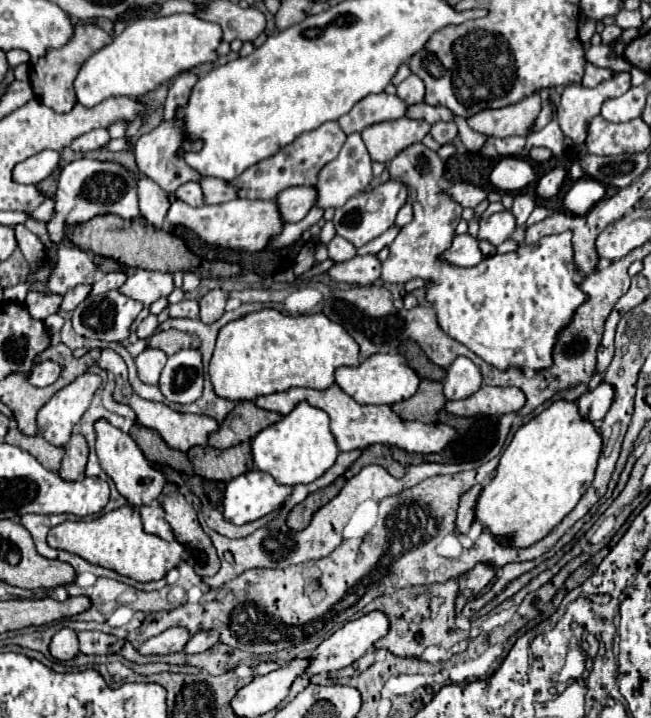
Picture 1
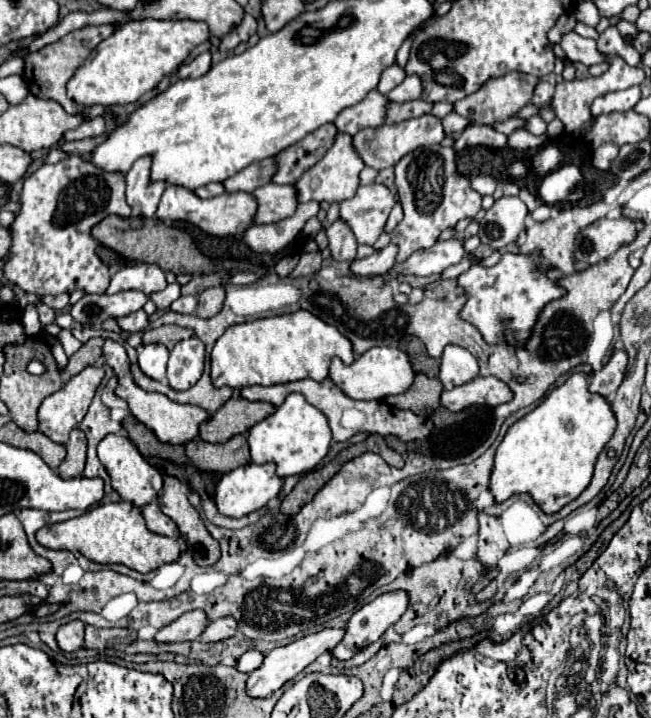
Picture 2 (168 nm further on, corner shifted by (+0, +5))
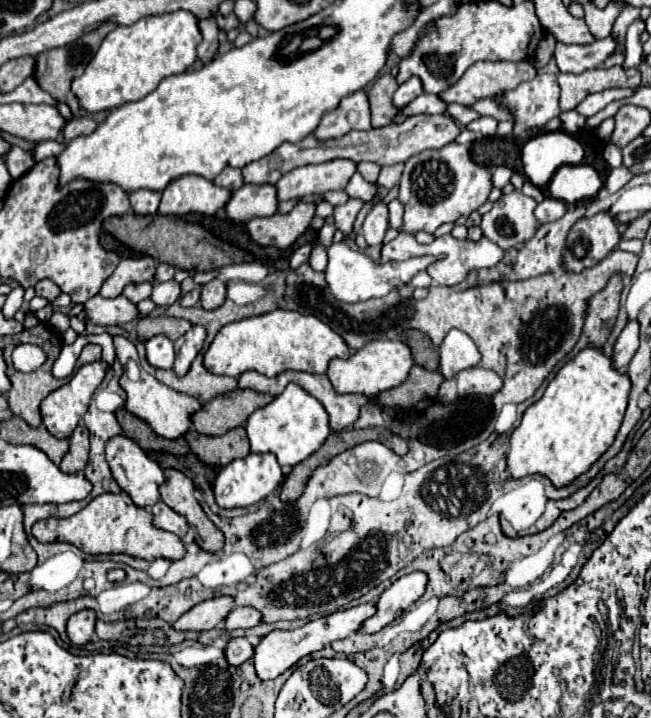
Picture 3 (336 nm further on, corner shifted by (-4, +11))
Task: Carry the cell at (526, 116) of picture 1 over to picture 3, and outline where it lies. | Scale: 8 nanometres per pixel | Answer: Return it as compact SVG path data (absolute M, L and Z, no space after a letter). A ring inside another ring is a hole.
M477 62L473 64L453 88L447 88L439 98L447 104L457 102L471 106L481 98L491 98L505 90L517 88L521 82L537 74L531 62Z

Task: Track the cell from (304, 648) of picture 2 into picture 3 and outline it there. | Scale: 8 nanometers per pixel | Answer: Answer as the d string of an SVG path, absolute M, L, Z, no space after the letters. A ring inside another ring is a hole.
M367 602L367 604L359 604L355 608L349 608L349 610L341 610L341 612L335 612L335 614L317 618L317 620L311 620L305 626L295 628L295 630L273 630L273 632L265 634L261 638L261 642L255 646L255 654L253 654L257 676L261 680L277 678L287 668L291 668L297 660L301 660L303 656L307 656L311 652L317 652L325 644L331 644L335 640L341 640L341 638L357 632L363 626L363 622L375 614L375 610L377 610L377 604L375 602Z

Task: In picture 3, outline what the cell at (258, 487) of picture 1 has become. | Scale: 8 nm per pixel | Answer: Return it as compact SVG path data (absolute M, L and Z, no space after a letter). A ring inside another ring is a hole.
M249 454L247 458L233 460L227 464L215 478L213 490L215 490L215 500L221 508L241 508L241 506L251 506L263 500L269 492L273 492L283 480L281 466L277 464L277 458L273 454Z

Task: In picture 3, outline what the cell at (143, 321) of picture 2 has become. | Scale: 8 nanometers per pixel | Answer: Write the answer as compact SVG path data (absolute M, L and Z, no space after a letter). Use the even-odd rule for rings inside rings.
M93 296L83 304L83 312L87 316L89 324L101 324L101 326L111 326L111 324L125 324L131 322L133 318L139 316L137 306L125 300L125 296L117 298L103 298L103 296Z

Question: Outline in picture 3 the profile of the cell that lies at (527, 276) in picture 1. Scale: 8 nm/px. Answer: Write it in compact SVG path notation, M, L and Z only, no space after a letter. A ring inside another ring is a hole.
M453 142L439 150L425 150L405 162L401 176L399 200L405 206L403 230L409 234L419 230L431 232L445 222L456 222L461 216L469 216L487 202L491 188L493 182L489 168L473 162L467 146Z

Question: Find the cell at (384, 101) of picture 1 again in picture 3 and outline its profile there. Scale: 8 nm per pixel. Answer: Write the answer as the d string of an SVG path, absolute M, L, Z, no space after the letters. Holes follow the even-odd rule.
M359 90L343 98L333 112L327 112L321 118L321 124L315 128L313 136L323 142L329 138L341 138L351 130L369 130L369 128L371 128L369 100L367 94Z

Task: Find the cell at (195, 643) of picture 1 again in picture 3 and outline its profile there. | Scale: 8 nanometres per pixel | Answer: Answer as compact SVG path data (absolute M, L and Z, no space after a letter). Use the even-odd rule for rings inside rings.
M235 606L231 614L225 620L225 630L235 630L235 628L253 628L261 624L261 612L249 606Z

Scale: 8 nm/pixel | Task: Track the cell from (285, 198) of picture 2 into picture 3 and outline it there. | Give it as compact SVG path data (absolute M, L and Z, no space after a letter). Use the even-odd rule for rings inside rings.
M243 184L239 190L231 192L225 212L235 222L247 222L257 216L273 216L277 212L277 192L271 184Z

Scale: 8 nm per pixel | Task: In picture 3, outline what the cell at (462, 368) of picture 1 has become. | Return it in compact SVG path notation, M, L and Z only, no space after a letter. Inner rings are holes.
M457 328L447 332L447 336L443 338L443 342L439 346L439 356L441 356L439 372L445 378L453 378L457 372L461 372L465 368L473 368L481 360L481 354L479 354L475 342L471 340L471 336Z

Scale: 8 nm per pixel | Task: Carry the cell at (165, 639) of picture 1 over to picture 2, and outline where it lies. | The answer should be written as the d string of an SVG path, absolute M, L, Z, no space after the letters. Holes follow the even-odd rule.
M193 610L193 612L185 612L183 616L179 616L175 622L163 626L157 634L155 634L155 642L157 644L165 644L165 642L185 642L185 640L197 640L203 632L203 628L207 626L207 618L201 610Z

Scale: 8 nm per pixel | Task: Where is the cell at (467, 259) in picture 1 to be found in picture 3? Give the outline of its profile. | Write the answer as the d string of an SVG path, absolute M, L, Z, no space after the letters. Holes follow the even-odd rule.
M347 242L331 244L327 247L328 264L325 268L325 280L329 286L329 292L333 294L335 300L341 300L345 304L355 304L363 302L369 298L381 298L389 294L393 288L399 288L407 284L417 272L425 270L431 262L435 262L433 256L417 256L409 260L391 260L391 262L379 262L373 260L369 254L363 250L351 248Z

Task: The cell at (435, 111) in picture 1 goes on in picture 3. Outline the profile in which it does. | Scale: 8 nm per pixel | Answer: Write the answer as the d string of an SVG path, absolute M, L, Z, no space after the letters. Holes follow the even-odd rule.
M390 73L375 78L371 88L367 90L369 106L371 106L371 126L381 128L389 126L393 116L399 112L392 102L392 83L397 83Z

